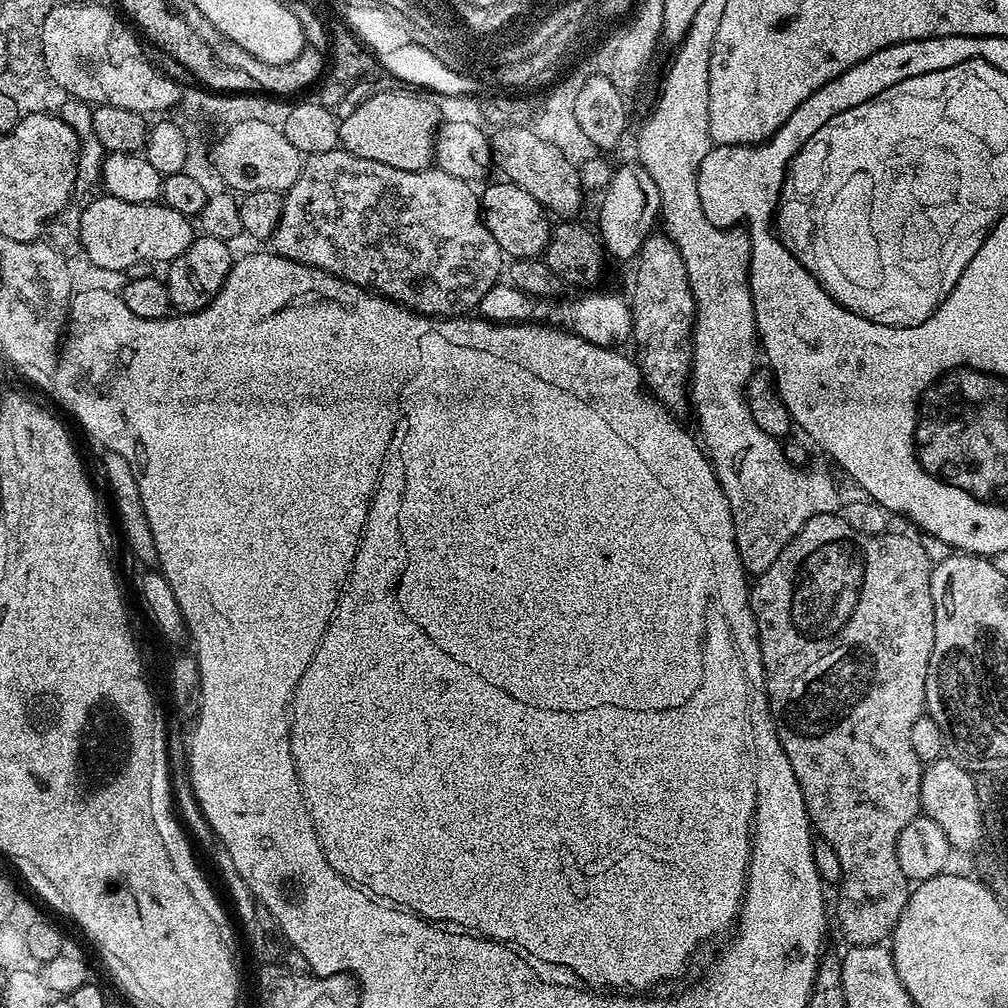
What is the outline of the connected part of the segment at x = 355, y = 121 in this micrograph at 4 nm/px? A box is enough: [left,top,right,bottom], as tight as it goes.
[340,90,442,172]

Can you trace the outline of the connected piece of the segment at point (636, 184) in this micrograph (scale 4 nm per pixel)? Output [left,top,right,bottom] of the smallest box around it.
[598,163,660,261]

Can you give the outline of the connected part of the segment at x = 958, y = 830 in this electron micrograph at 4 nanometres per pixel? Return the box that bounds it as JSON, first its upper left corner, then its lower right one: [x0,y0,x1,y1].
[920,758,985,853]

